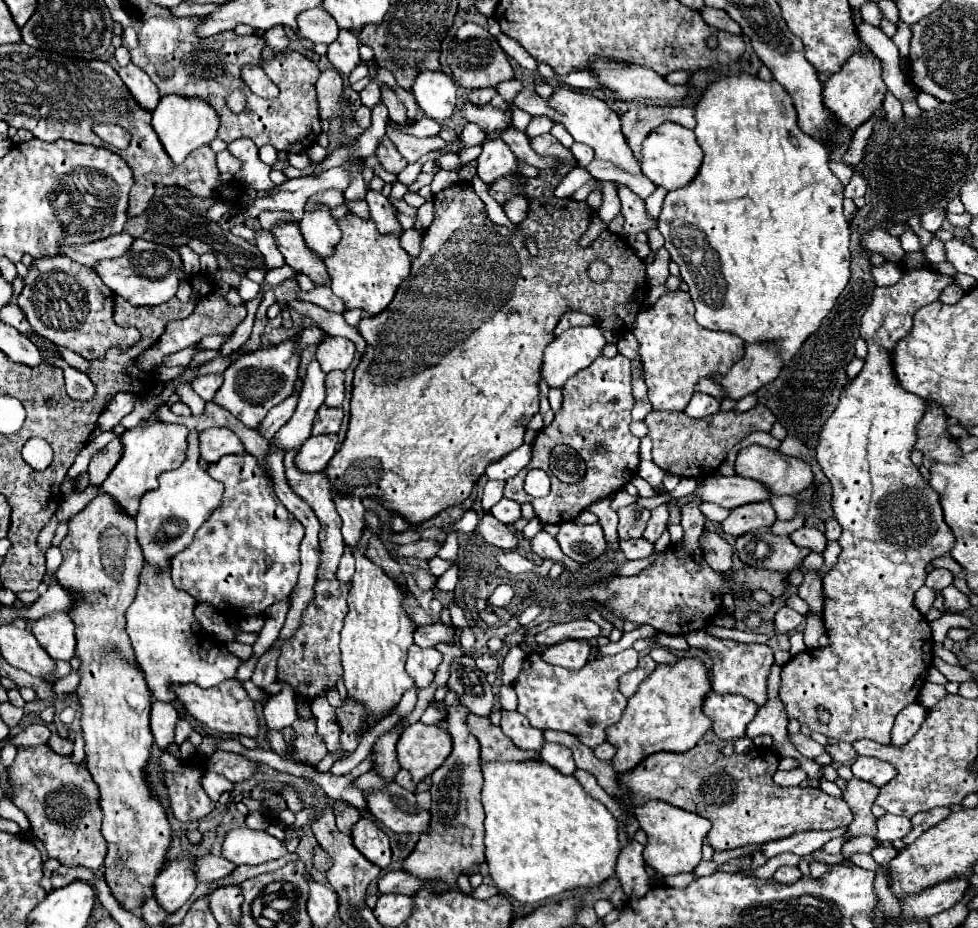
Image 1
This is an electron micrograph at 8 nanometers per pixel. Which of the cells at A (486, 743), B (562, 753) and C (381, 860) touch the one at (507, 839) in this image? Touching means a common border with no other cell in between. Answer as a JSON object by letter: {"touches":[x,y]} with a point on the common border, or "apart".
{"A":{"touches":[513,761]},"B":{"touches":[556,768]},"C":"apart"}

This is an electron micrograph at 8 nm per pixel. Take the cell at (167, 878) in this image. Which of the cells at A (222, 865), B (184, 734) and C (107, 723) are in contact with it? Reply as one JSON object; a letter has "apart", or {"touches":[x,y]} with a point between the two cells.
{"A":{"touches":[194,870]},"B":"apart","C":{"touches":[154,882]}}

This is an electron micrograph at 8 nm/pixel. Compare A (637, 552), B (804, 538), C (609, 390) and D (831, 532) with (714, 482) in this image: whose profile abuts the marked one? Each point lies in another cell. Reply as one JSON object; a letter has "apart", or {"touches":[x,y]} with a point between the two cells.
{"A":"apart","B":"apart","C":"apart","D":"apart"}

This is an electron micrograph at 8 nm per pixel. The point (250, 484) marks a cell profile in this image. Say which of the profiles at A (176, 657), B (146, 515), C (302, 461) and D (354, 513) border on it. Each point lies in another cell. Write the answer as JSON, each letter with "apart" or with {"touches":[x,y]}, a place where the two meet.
{"A":{"touches":[180,589]},"B":{"touches":[210,514]},"C":"apart","D":"apart"}

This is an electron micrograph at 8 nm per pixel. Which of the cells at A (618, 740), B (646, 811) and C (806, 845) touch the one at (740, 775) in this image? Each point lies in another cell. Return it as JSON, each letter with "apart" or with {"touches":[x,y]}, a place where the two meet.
{"A":{"touches":[655,753]},"B":{"touches":[682,809]},"C":{"touches":[805,831]}}

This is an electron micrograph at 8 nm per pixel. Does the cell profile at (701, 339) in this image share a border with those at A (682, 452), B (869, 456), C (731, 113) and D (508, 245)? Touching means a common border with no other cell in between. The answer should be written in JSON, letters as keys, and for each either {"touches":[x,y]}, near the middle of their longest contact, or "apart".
{"A":{"touches":[667,410]},"B":"apart","C":{"touches":[709,329]},"D":{"touches":[636,316]}}

